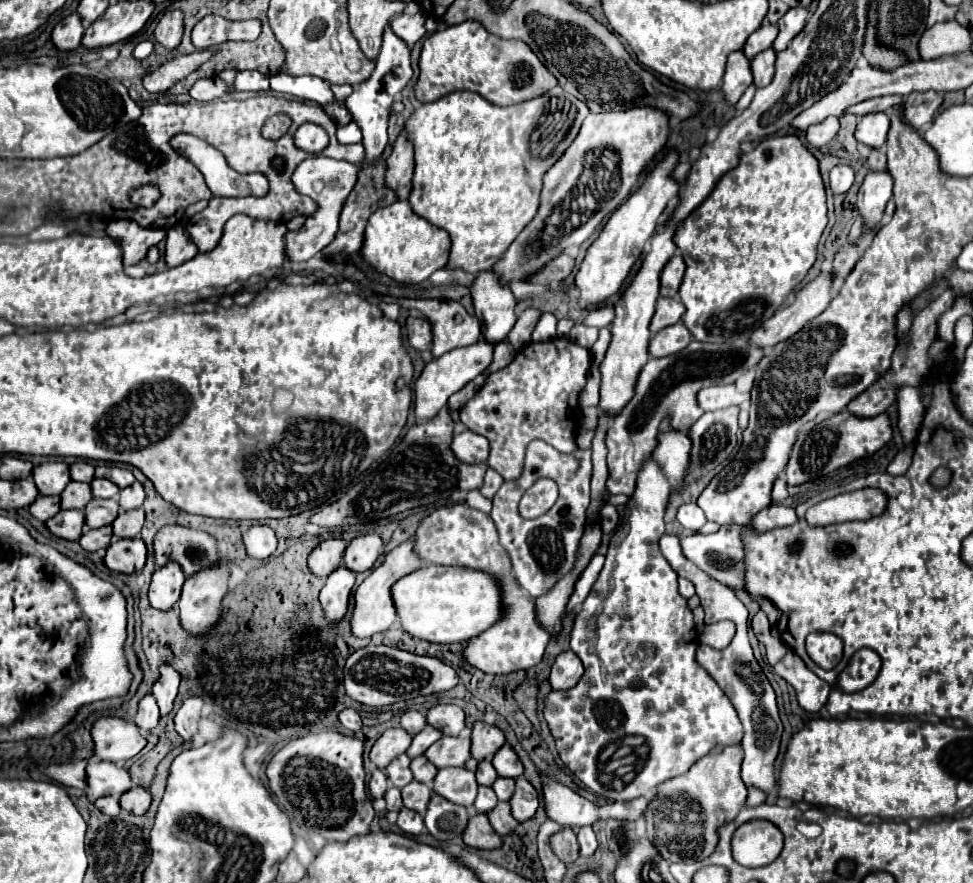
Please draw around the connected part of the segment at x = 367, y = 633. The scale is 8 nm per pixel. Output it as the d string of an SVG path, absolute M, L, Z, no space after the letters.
M404 541L402 545L398 545L396 549L392 549L384 563L378 565L364 581L362 585L356 589L356 595L354 595L354 613L352 613L352 635L354 637L360 637L360 639L366 639L366 637L372 637L376 633L382 633L386 629L390 629L390 625L396 621L396 611L394 611L394 603L392 603L392 595L390 595L390 587L396 583L398 577L402 575L408 575L410 571L416 571L418 567L422 565L422 561L414 555L414 541Z

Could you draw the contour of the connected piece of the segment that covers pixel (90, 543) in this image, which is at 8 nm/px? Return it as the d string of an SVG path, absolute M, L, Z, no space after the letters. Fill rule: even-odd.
M102 527L102 529L88 529L82 537L80 537L80 545L86 551L98 551L98 549L106 549L110 545L110 537L112 531L110 527Z

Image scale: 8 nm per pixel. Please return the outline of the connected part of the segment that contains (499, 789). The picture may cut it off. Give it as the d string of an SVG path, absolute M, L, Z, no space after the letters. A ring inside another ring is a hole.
M498 777L496 783L492 785L492 789L498 795L498 801L510 801L510 797L514 795L514 781Z

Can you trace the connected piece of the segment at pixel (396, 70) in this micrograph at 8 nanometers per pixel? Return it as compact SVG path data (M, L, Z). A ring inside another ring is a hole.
M386 27L384 31L384 43L382 43L382 51L376 59L376 69L374 73L360 83L360 87L346 99L344 107L350 111L352 121L360 127L362 131L362 145L366 147L366 157L368 163L376 161L386 143L388 143L388 117L390 117L390 107L394 103L396 93L400 93L404 89L404 85L410 81L412 77L412 67L410 67L410 49L406 47L406 43L402 43L402 39L398 39L394 33L390 33L390 29Z

